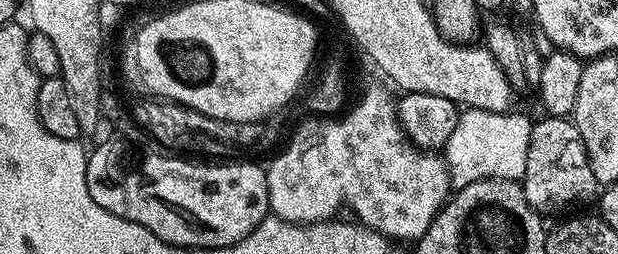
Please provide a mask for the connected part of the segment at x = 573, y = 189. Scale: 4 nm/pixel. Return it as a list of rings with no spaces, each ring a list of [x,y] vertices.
[[[545,116],[534,123],[527,148],[527,168],[521,179],[524,197],[542,216],[561,212],[575,204],[585,202],[599,190],[591,171],[590,160],[583,146],[582,135],[568,117]]]

